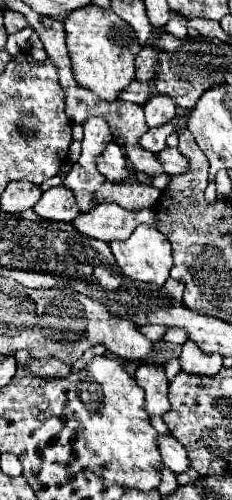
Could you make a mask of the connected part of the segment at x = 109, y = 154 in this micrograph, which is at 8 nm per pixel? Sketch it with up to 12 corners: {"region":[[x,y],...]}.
{"region":[[116,144],[98,156],[98,172],[110,182],[128,178],[126,158]]}

